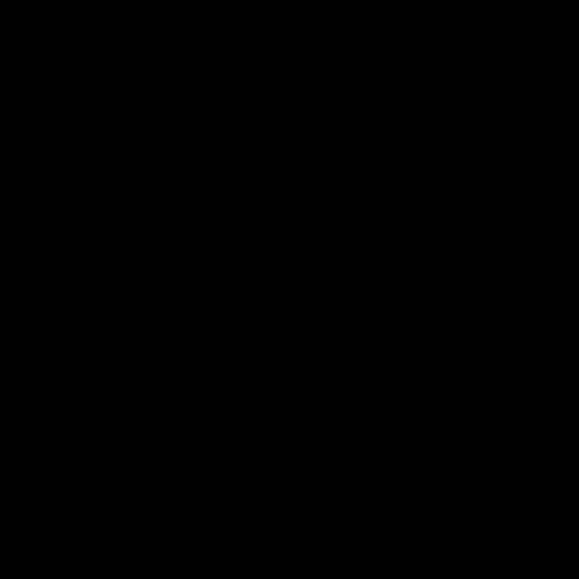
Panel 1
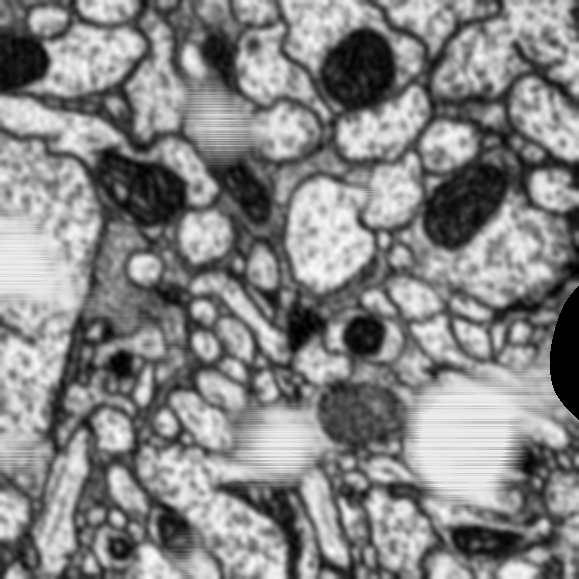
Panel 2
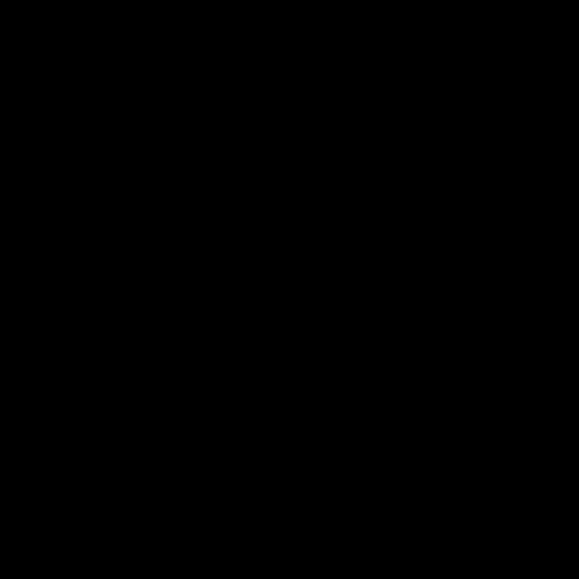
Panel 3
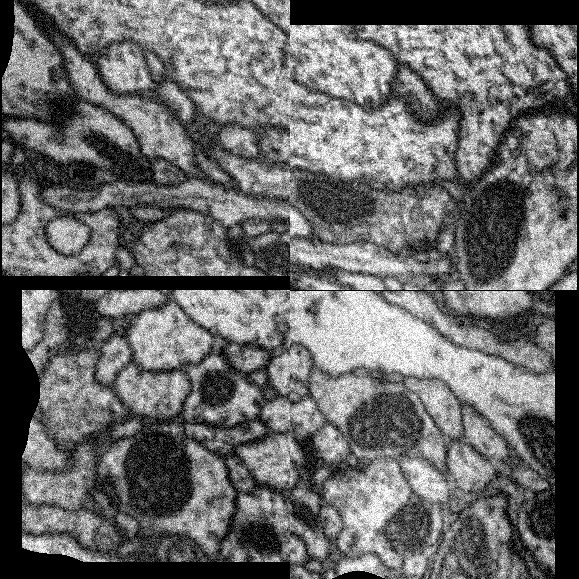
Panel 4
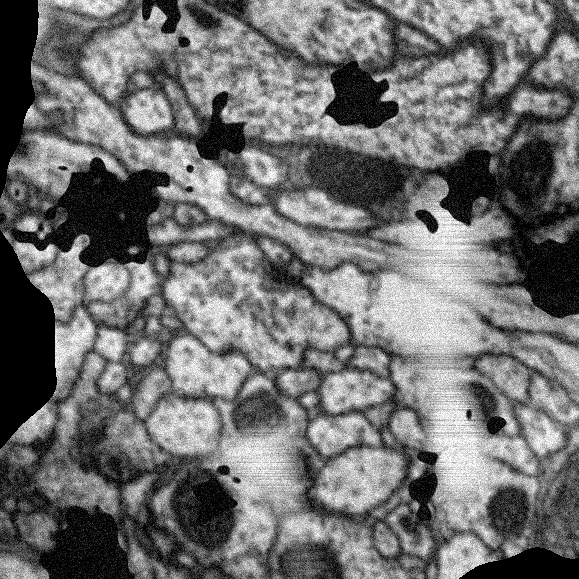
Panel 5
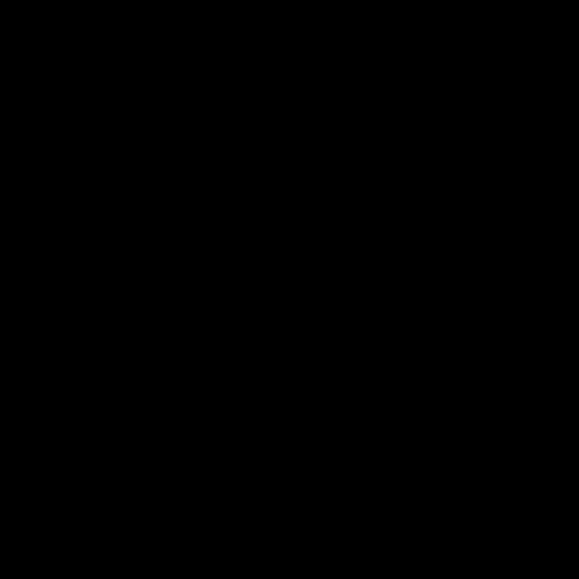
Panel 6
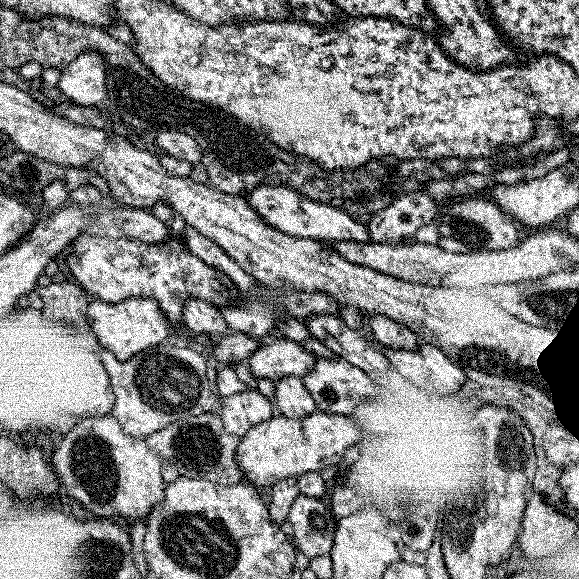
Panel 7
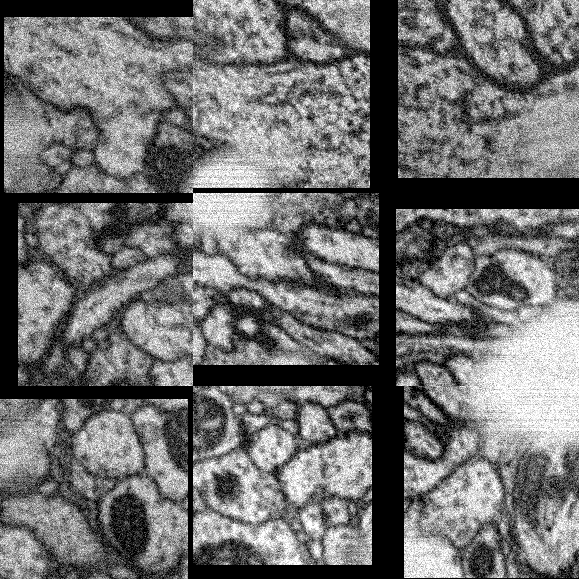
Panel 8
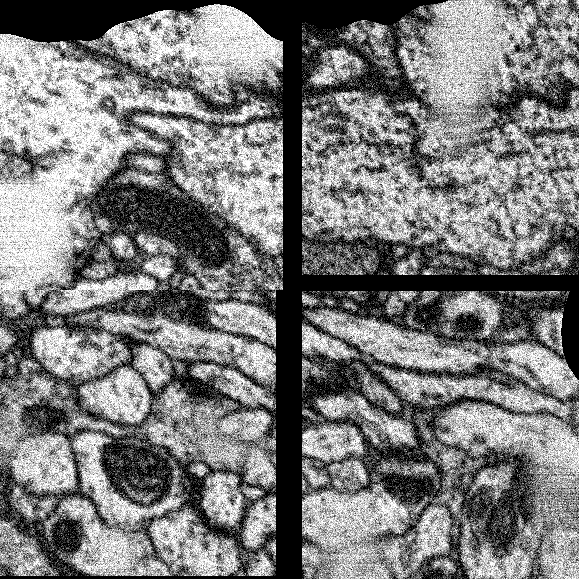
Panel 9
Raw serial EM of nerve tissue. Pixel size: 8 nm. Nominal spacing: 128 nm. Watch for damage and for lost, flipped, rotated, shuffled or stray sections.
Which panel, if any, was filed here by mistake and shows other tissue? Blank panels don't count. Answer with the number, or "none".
2

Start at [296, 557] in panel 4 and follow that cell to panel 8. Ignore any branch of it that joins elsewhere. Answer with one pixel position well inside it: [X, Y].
[313, 520]

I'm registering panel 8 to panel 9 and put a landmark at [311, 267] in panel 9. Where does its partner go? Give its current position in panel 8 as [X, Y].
[342, 215]

